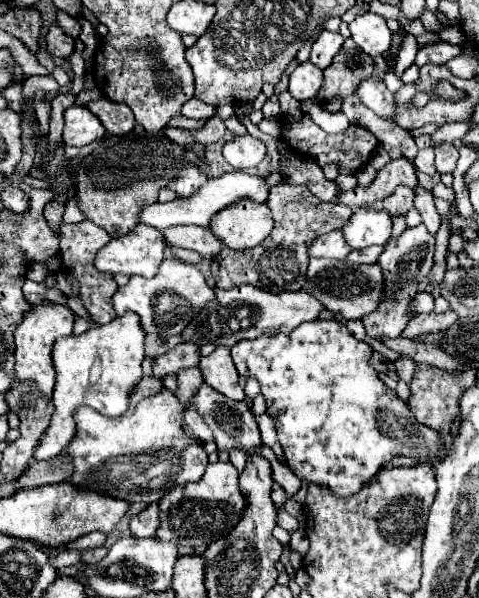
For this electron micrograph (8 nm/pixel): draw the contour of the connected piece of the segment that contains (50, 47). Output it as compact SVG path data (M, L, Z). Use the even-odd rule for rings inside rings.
M51 24L49 26L47 36L45 36L45 42L47 42L47 52L51 56L67 58L73 52L73 38L71 36L65 36L65 32L57 24Z

